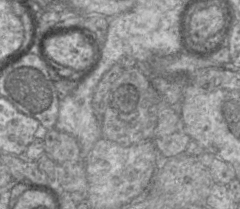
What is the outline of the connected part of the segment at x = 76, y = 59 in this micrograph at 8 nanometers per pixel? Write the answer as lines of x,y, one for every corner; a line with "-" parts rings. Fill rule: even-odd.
79,33
46,38
41,42
41,50
48,62
55,62
84,74
95,70
101,60
101,53
91,39

